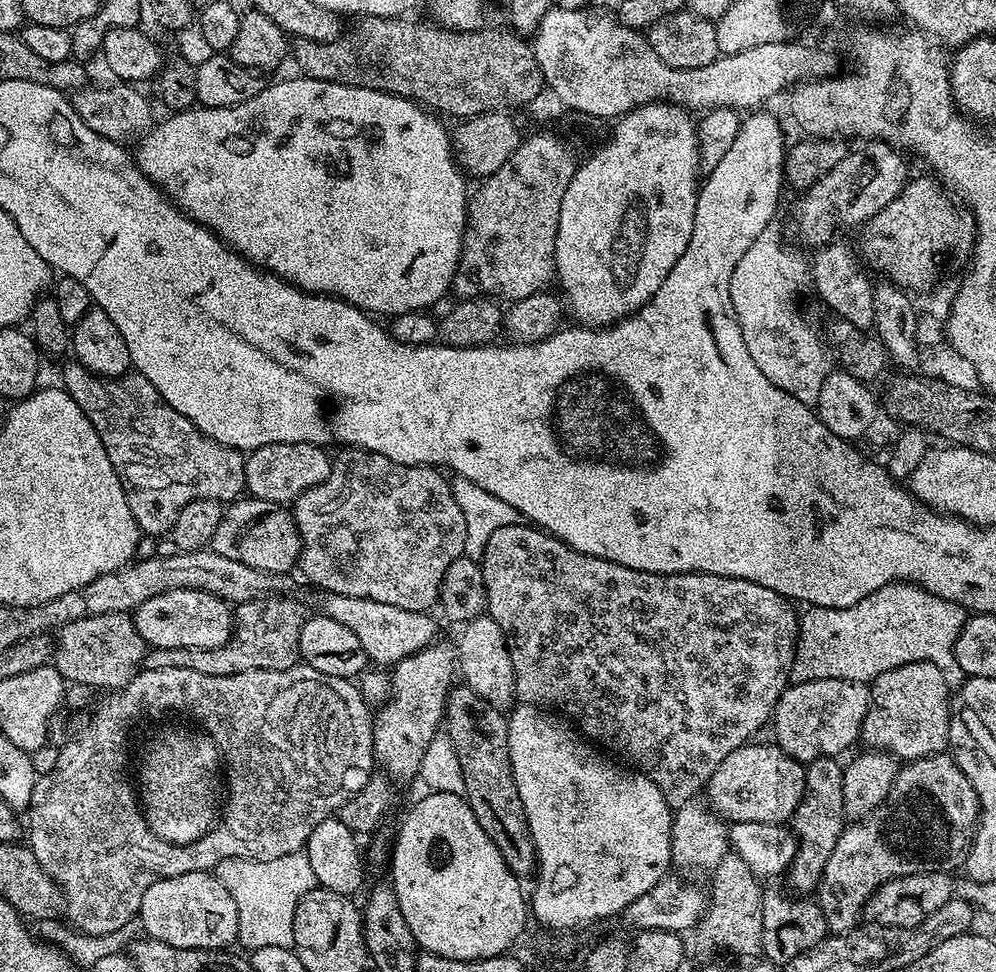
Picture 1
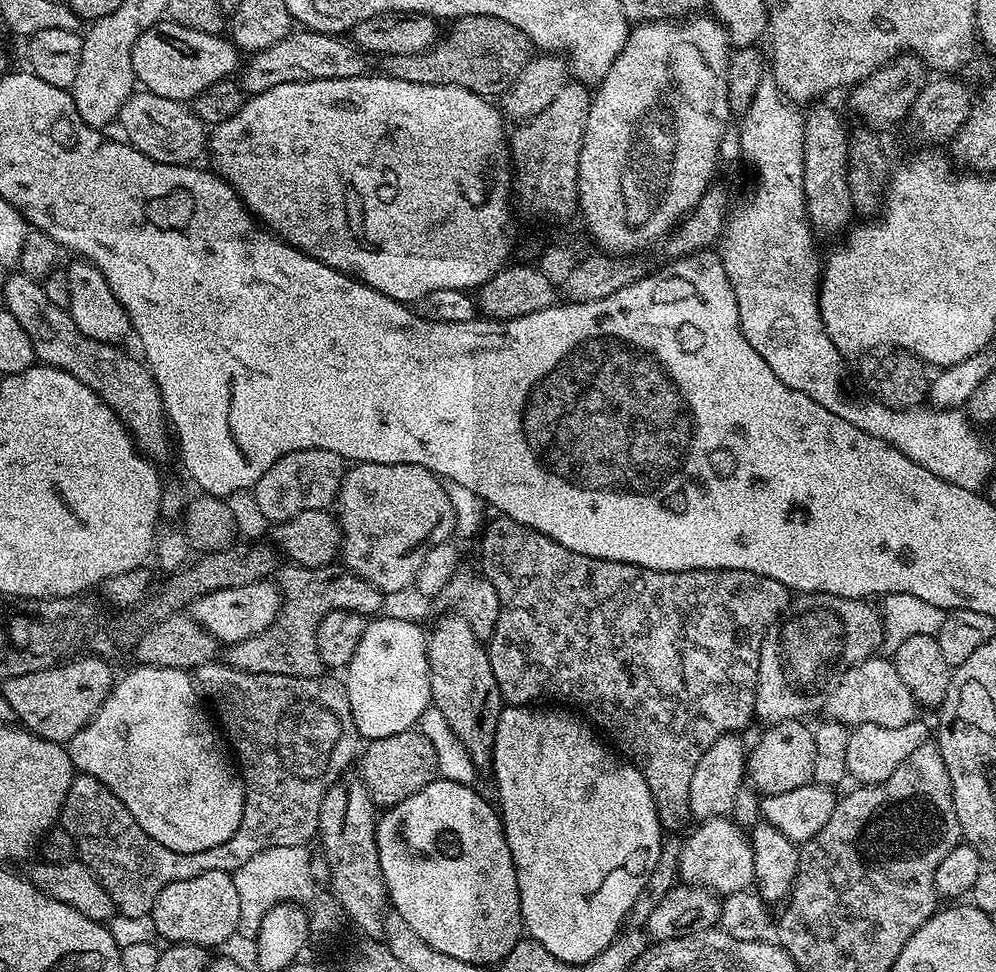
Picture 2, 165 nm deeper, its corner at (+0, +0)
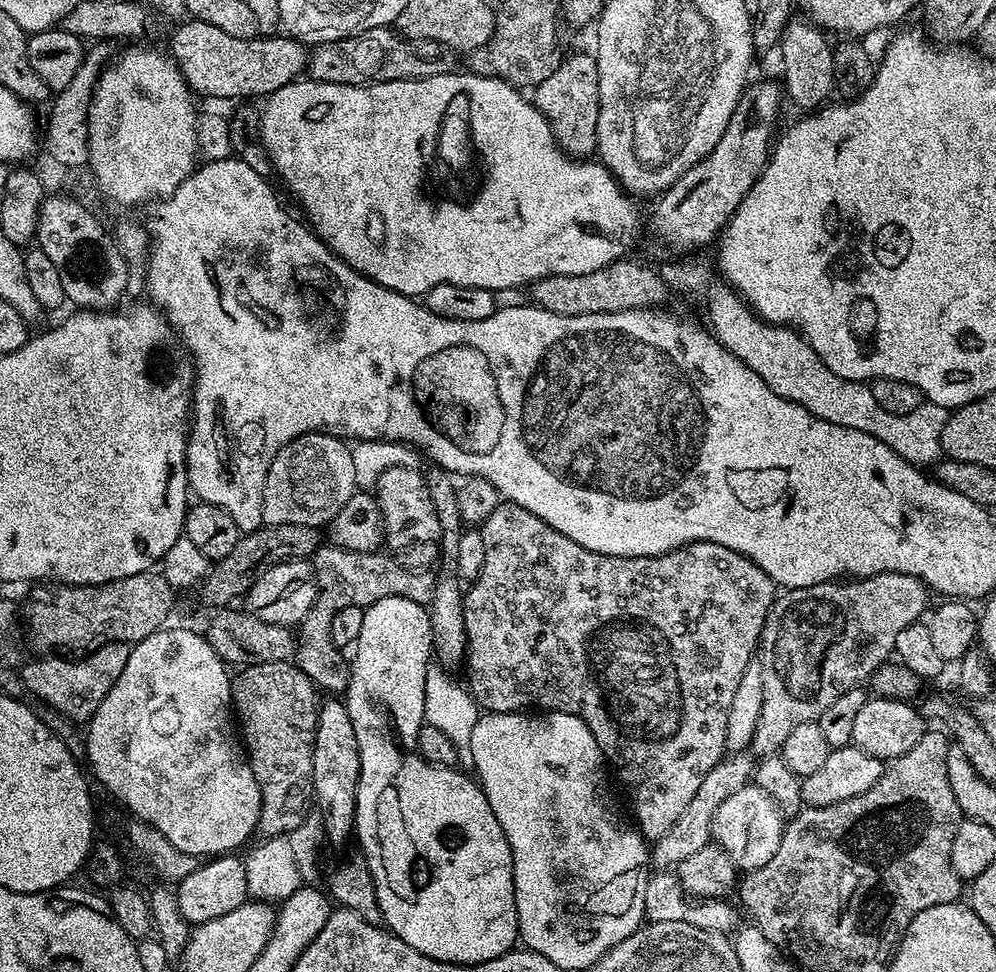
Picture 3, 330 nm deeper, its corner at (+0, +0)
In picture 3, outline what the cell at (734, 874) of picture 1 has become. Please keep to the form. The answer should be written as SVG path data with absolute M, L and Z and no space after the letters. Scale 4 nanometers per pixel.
M893 572L856 578L851 582L790 588L777 595L758 645L762 670L762 714L758 714L758 726L750 745L751 755L763 758L779 753L786 738L790 738L790 730L794 730L794 726L807 720L819 721L820 715L843 692L863 685L895 653L898 634L902 634L906 626L917 623L925 615L929 607L928 596L930 589L921 580L910 574Z

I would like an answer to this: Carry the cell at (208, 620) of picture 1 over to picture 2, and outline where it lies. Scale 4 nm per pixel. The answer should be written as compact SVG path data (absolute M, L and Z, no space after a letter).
M263 580L258 583L248 583L246 586L214 590L190 605L190 615L217 642L224 646L231 646L261 633L266 626L272 624L280 612L282 600L279 587L273 581Z

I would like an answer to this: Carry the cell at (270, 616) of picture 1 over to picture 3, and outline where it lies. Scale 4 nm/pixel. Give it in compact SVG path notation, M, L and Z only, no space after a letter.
M321 546L310 558L316 573L317 594L309 612L295 629L294 664L302 674L306 674L306 678L312 680L321 693L344 694L348 691L349 661L342 649L332 644L330 638L330 622L334 622L334 614L338 614L338 610L346 606L369 608L378 602L378 598L410 598L410 602L425 606L432 603L437 573L432 570L406 570L406 566L402 566L391 555L383 556L382 553L380 550L355 552L335 546Z

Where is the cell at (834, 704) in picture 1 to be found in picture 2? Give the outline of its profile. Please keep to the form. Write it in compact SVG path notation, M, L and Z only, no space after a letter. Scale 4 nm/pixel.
M869 658L855 664L842 678L838 690L830 694L826 705L829 717L849 726L877 724L878 726L906 726L917 719L918 705L910 686L898 678L898 670L891 659Z

